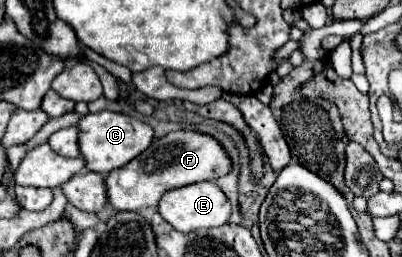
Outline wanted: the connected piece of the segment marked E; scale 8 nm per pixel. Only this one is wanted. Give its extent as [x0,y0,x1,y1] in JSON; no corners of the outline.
[159,181,231,233]

